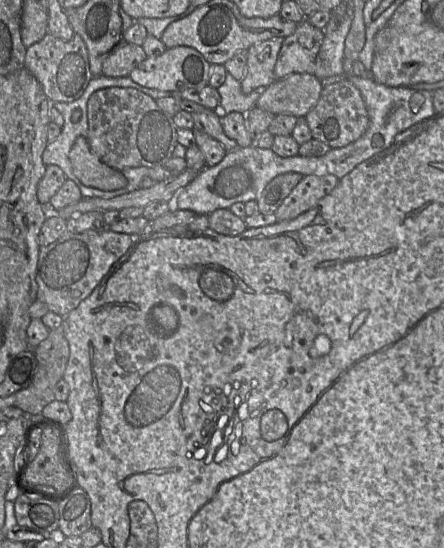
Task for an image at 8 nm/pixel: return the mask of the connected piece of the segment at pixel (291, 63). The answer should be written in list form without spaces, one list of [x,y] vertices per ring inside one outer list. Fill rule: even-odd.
[[[307,18],[298,23],[295,32],[284,38],[282,47],[278,53],[274,67],[276,80],[285,78],[293,73],[313,74],[313,63],[315,63],[324,37],[324,30],[313,26]]]

